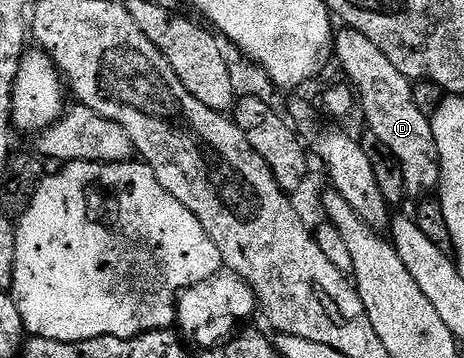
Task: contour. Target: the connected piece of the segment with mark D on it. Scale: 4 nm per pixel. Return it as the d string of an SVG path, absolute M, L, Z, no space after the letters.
M344 26L334 36L334 60L340 63L345 72L347 83L354 89L358 108L364 111L364 120L368 123L368 132L394 154L400 163L404 191L409 197L424 198L437 191L440 183L440 159L434 142L434 130L431 119L418 110L412 93L413 81L408 80L390 63L390 58L358 30Z

